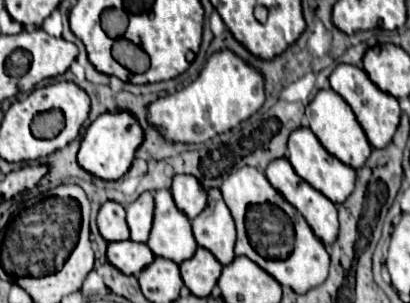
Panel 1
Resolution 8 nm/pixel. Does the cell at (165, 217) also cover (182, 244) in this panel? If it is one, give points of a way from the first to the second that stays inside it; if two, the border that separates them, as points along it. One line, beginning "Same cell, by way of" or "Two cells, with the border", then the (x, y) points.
Same cell, by way of (177, 227)

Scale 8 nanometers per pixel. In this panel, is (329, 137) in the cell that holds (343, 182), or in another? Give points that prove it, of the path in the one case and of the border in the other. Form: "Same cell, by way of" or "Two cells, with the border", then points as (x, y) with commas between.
Two cells, with the border (309, 127), (322, 144), (322, 147), (330, 155), (339, 159), (344, 165), (349, 165), (352, 169), (357, 170)

